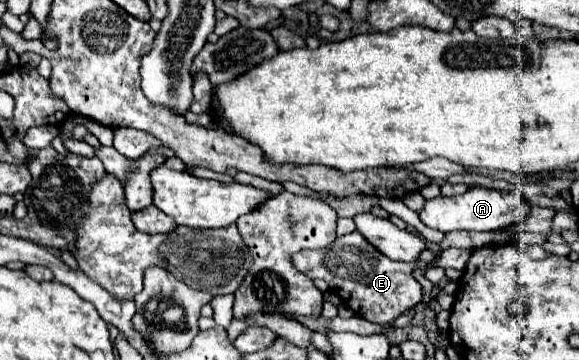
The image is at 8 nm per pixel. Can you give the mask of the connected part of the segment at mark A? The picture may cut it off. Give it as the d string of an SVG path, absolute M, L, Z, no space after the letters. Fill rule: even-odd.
M470 187L464 195L454 197L436 197L426 201L424 209L420 211L420 221L430 227L438 229L442 233L452 231L496 231L506 229L508 225L520 223L522 217L528 215L528 203L522 193L502 193L494 189L484 187Z

